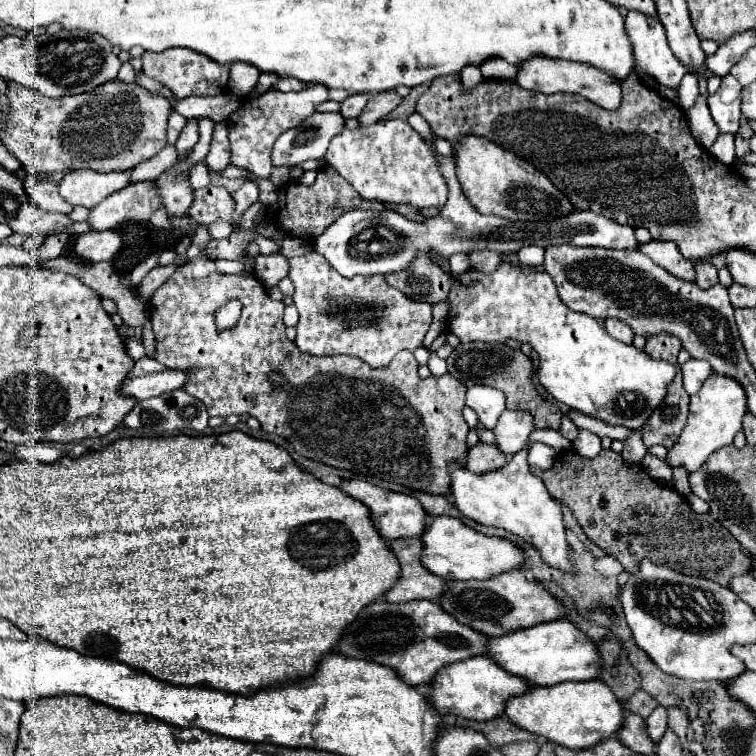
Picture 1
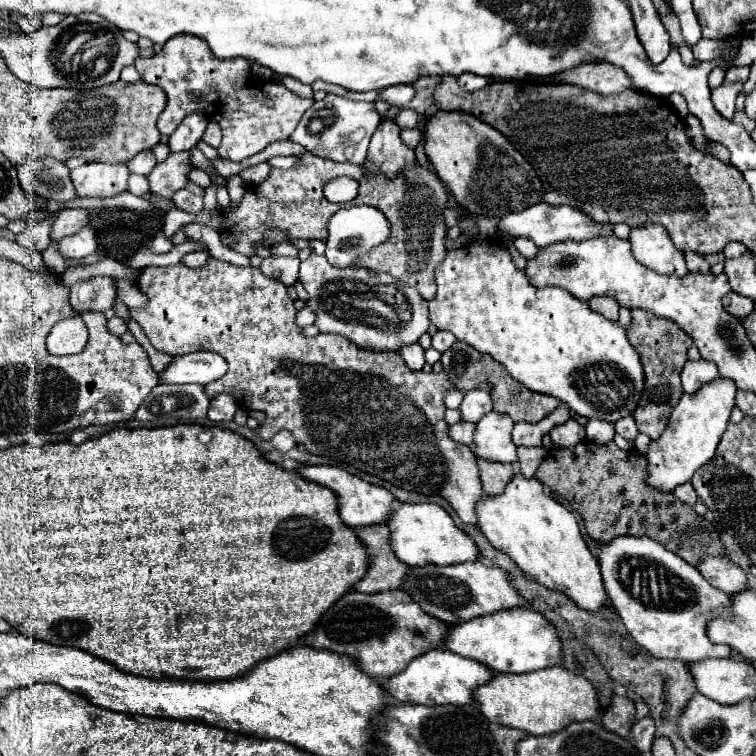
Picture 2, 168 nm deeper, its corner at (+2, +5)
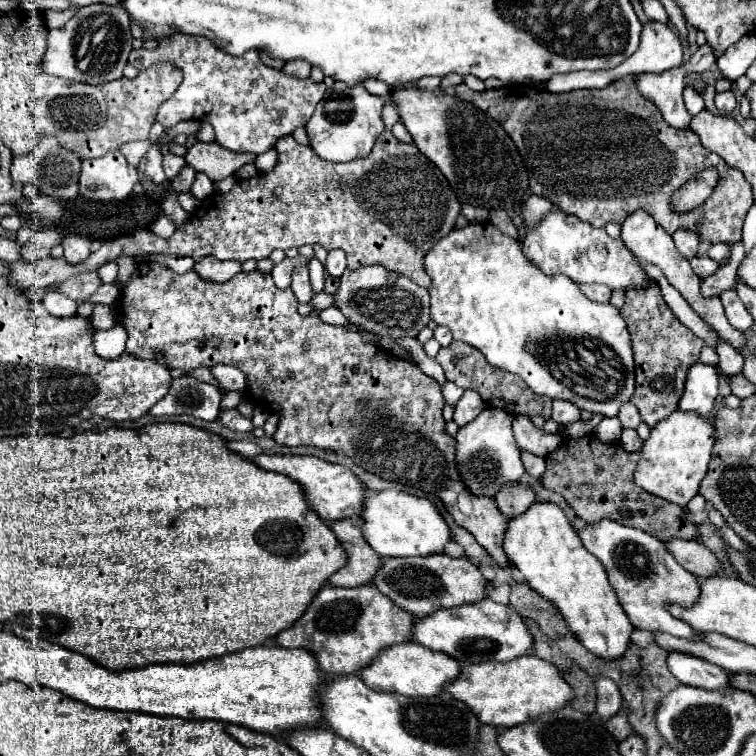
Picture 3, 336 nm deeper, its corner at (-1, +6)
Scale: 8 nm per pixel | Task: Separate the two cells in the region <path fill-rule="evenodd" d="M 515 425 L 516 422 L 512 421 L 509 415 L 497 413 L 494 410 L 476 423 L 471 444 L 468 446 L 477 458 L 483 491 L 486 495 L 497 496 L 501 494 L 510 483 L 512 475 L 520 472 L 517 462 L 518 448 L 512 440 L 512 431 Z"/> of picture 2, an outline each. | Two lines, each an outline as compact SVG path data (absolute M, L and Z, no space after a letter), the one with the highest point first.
M492 410L476 423L471 452L476 458L499 463L517 462L517 447L512 440L516 422L509 415Z
M477 458L477 464L483 491L491 496L501 494L510 483L512 475L520 472L518 462L499 463Z

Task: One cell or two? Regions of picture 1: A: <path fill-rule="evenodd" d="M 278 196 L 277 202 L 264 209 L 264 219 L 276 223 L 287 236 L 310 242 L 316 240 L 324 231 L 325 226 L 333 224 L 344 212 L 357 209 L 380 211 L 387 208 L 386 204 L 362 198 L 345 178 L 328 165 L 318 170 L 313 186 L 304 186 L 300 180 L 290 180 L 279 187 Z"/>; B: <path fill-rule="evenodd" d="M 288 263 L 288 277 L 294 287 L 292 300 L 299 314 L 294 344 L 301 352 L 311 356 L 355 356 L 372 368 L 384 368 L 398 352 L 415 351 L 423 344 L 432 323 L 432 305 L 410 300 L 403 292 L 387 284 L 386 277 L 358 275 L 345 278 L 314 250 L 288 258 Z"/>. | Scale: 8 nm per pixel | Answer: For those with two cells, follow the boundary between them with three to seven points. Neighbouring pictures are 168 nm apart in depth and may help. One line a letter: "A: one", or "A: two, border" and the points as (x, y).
A: one
B: one

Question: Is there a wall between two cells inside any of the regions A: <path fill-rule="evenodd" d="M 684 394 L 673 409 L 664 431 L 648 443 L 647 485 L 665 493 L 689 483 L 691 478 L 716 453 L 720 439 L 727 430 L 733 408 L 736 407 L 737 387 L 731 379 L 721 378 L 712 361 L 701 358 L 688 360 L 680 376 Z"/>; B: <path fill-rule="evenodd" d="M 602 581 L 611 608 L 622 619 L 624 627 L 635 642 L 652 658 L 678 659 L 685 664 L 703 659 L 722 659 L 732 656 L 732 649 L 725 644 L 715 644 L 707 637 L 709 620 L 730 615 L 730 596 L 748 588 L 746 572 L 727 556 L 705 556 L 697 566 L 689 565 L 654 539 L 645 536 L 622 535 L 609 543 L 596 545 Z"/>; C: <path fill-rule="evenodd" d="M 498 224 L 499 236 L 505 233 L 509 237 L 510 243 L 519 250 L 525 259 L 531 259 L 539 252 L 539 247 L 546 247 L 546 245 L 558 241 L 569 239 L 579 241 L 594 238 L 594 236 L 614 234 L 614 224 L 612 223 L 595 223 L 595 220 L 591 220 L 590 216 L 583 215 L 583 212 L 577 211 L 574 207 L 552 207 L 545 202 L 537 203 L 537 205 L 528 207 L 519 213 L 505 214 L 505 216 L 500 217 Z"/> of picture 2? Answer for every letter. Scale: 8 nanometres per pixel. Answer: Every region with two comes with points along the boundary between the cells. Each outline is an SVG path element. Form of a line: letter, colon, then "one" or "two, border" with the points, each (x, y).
A: two, border (719, 378), (707, 382), (694, 393), (684, 393)
B: two, border (696, 566), (696, 570), (705, 579), (729, 596)
C: two, border (510, 241), (518, 237), (527, 237), (538, 247)

